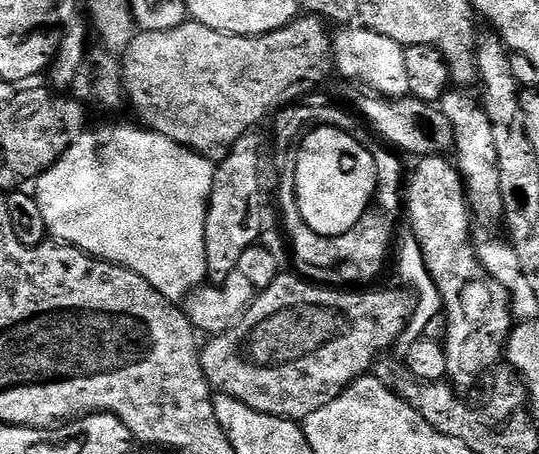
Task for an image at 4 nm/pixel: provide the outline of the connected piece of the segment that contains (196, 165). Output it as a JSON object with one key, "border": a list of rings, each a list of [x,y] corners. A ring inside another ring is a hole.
{"border":[[[131,125],[88,128],[34,182],[33,195],[52,238],[64,241],[67,244],[64,246],[85,251],[90,257],[125,267],[141,275],[149,287],[161,291],[167,301],[183,303],[194,289],[207,281],[205,215],[215,165],[211,158],[173,143],[165,135]]]}

